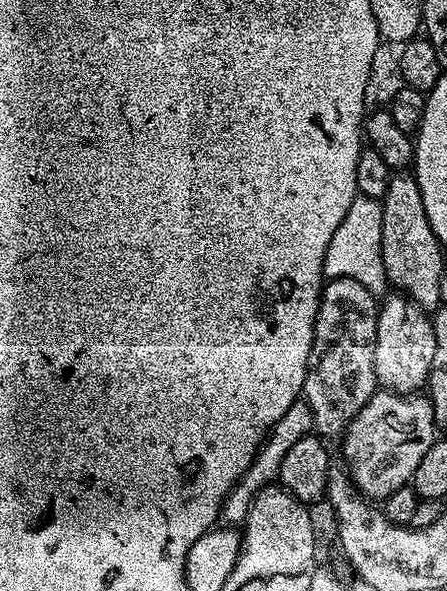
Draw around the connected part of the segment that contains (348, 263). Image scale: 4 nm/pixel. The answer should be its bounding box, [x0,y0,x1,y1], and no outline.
[324,195,387,298]

